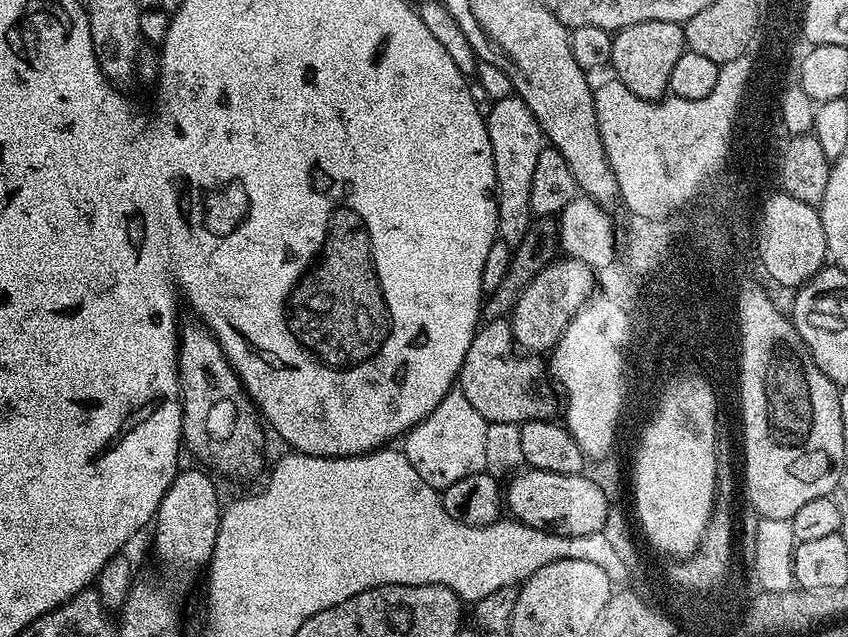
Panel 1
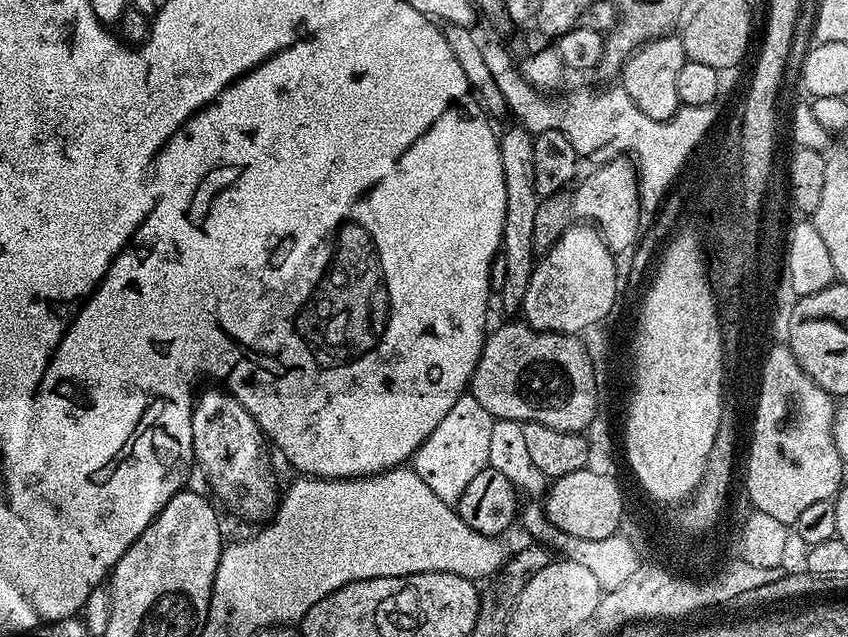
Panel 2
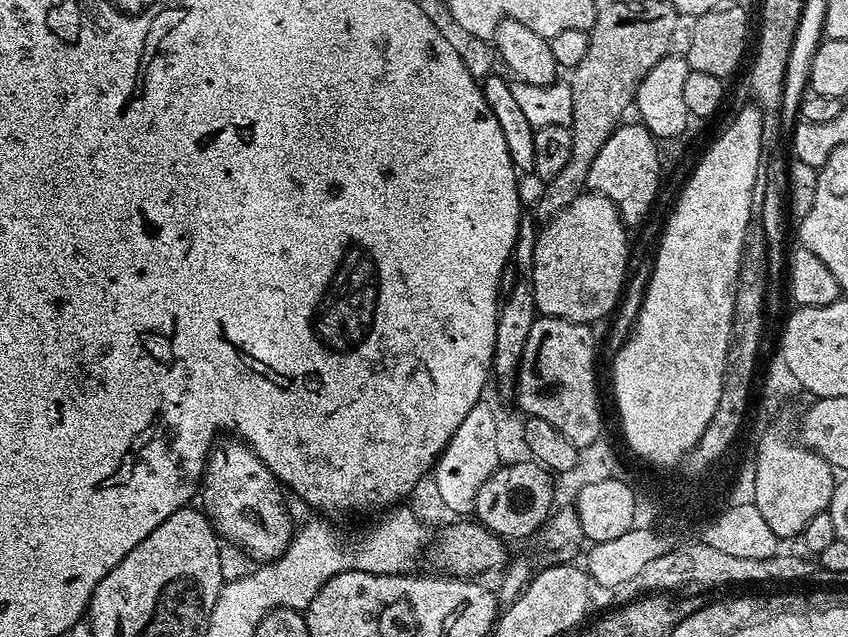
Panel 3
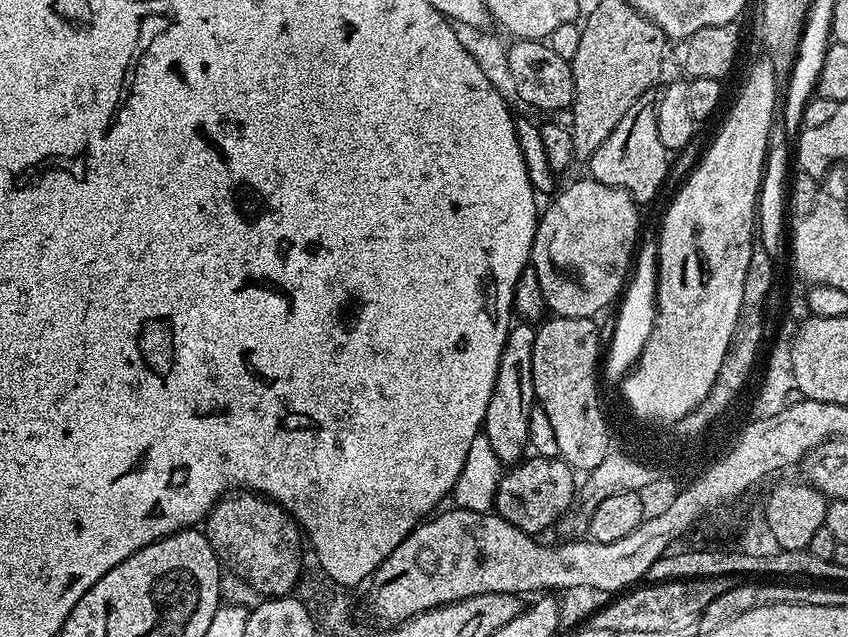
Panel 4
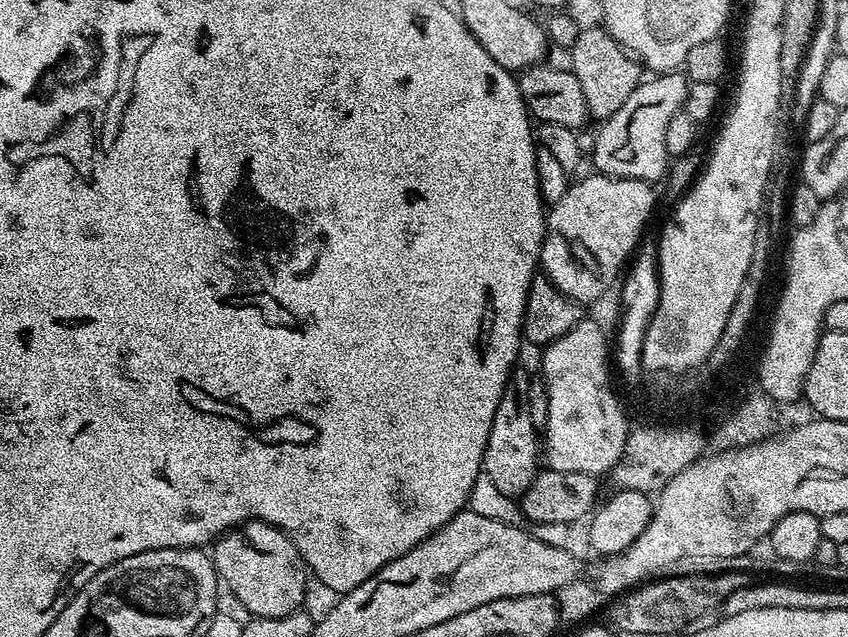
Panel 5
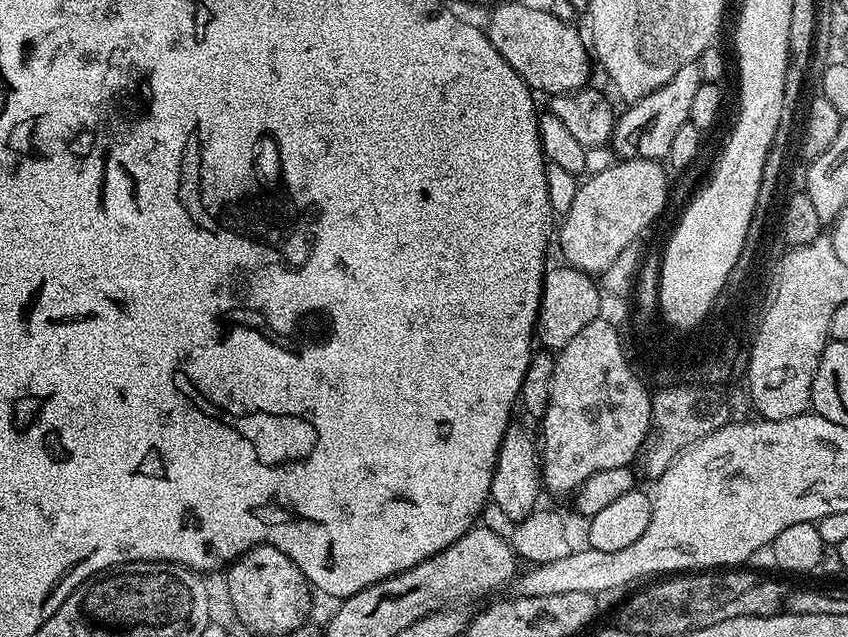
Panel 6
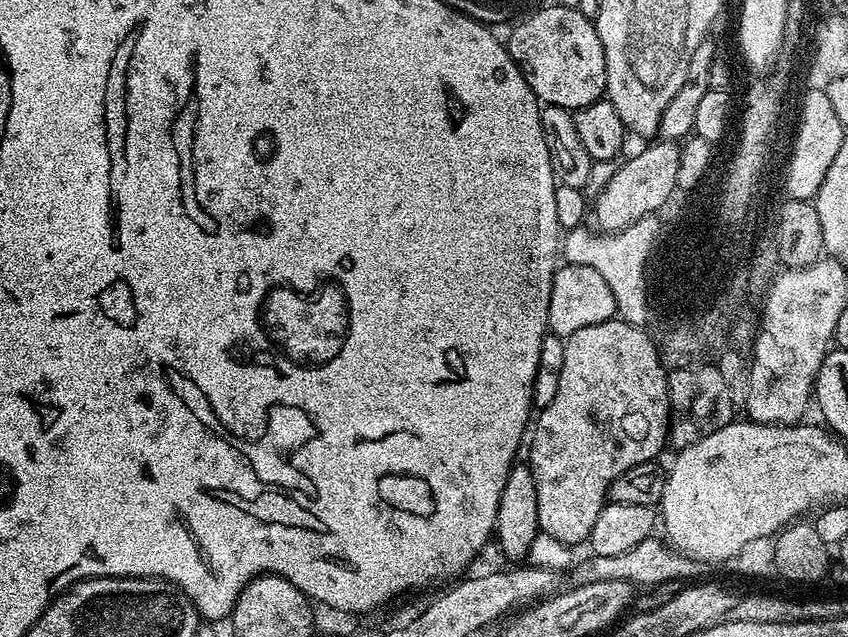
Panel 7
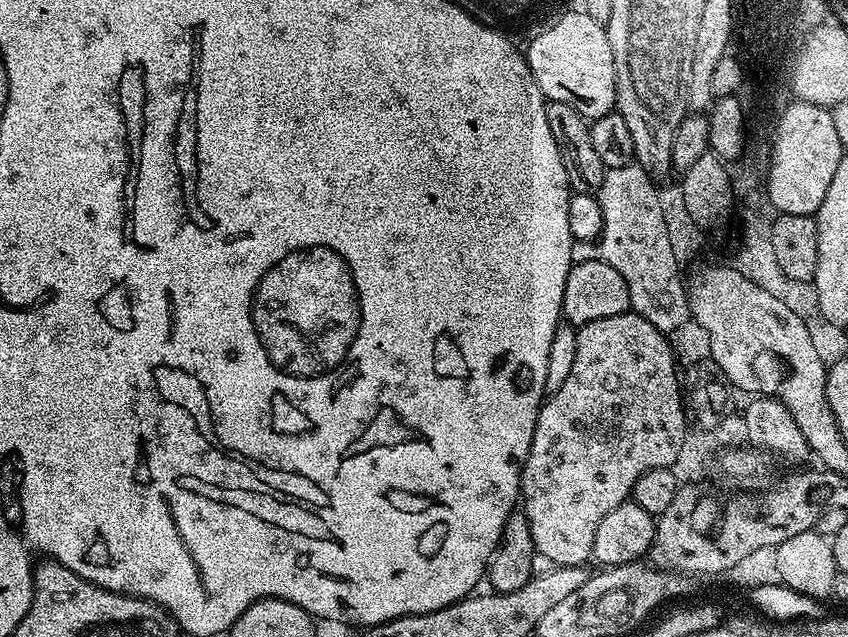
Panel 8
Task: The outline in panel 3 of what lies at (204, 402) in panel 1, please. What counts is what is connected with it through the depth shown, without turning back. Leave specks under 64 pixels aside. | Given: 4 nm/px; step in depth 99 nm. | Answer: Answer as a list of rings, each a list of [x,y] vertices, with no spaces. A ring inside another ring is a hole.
[[[224,439],[208,453],[208,463],[204,465],[204,478],[198,492],[202,511],[221,541],[228,543],[229,540],[234,547],[253,556],[256,562],[276,560],[288,549],[294,535],[292,516],[284,501],[285,489],[280,479],[243,440]]]

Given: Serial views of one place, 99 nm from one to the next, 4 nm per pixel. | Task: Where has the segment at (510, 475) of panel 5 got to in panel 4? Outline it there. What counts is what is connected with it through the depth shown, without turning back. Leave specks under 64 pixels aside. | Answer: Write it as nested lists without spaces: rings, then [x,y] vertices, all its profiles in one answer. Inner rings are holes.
[[[528,322],[513,323],[508,329],[506,346],[502,346],[502,358],[498,362],[498,374],[494,378],[494,390],[490,394],[490,406],[486,406],[482,434],[490,446],[494,446],[494,454],[504,466],[515,465],[526,452],[530,410],[534,407],[532,355],[535,337],[536,328]]]

